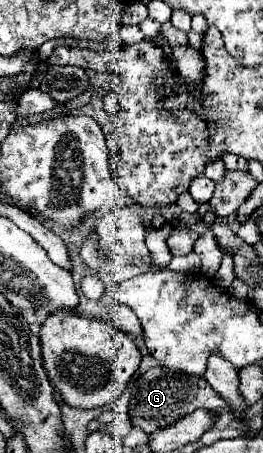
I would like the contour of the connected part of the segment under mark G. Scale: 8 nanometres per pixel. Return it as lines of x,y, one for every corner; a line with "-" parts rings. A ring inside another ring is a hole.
153,367
147,369
143,375
137,373
135,381
135,391
129,397
129,417
133,427
139,427
143,433
155,433
161,427
167,427
181,417
193,413
195,409
211,409
211,411
221,411
227,409
227,401
209,387
209,383
203,377
193,377
183,371
173,371
167,367

